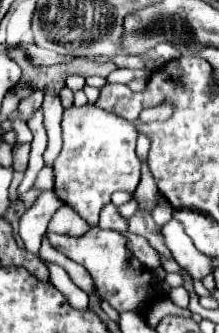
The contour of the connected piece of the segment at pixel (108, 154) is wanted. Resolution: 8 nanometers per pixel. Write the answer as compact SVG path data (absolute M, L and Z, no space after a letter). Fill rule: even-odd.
M96 104L70 106L62 116L62 152L52 164L54 192L82 216L90 228L98 226L100 210L110 202L112 192L134 192L140 182L140 160L136 156L138 124L124 120L122 116L102 110Z

